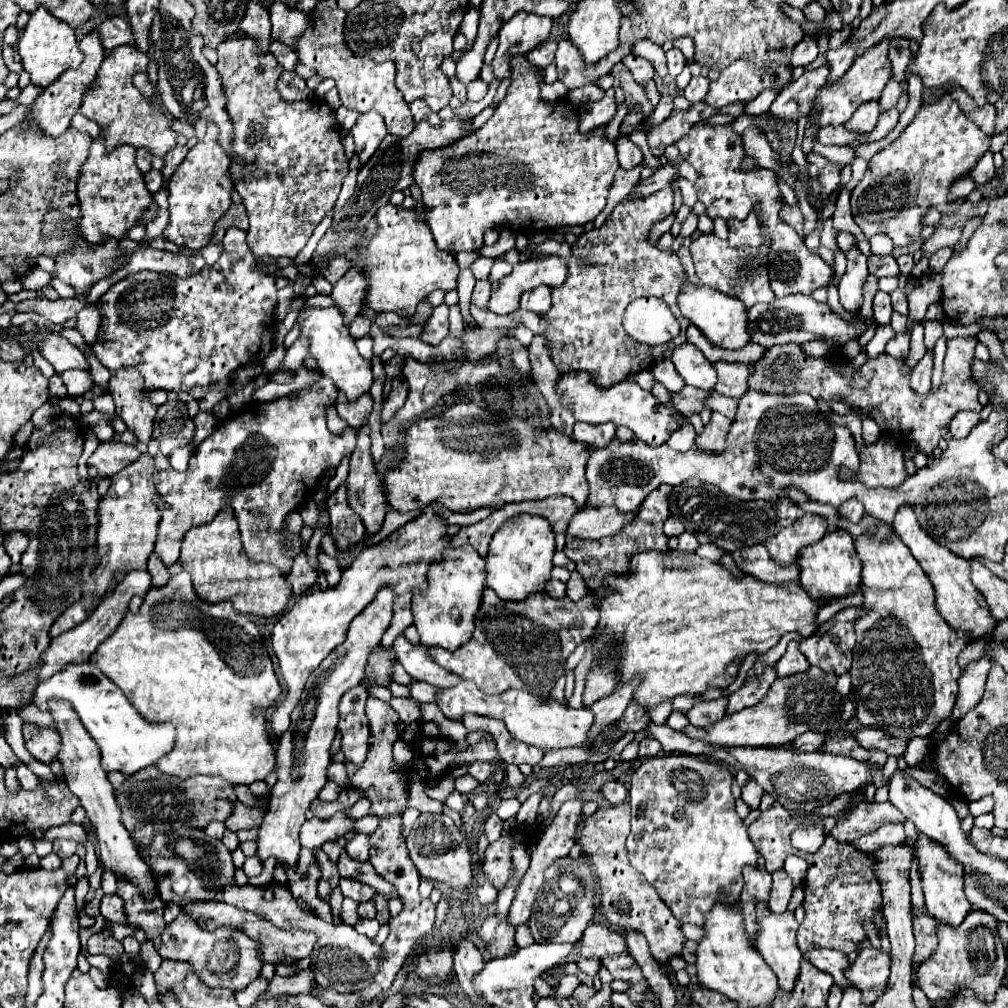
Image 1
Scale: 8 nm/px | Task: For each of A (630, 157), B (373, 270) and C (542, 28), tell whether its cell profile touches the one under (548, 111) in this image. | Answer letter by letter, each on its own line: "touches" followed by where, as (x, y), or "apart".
A: touches (616, 155)
B: touches (435, 240)
C: touches (511, 63)

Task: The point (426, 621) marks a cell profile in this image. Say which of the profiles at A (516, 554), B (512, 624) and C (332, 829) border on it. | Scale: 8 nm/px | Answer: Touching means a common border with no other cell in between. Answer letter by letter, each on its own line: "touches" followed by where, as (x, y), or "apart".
A: touches (485, 571)
B: touches (472, 632)
C: apart

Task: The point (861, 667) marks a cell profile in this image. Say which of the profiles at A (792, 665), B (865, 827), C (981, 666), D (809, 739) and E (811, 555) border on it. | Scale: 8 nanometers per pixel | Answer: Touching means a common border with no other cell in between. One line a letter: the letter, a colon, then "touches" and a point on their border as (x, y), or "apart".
A: apart
B: apart
C: touches (957, 691)
D: apart
E: touches (861, 562)

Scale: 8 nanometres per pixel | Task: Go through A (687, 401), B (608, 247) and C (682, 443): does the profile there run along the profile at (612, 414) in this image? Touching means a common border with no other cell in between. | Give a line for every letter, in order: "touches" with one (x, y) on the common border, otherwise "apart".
A: touches (679, 413)
B: touches (591, 381)
C: touches (675, 430)

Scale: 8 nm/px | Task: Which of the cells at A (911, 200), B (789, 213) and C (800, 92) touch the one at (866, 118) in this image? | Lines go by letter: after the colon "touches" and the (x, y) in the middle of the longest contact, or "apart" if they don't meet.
A: apart
B: apart
C: apart

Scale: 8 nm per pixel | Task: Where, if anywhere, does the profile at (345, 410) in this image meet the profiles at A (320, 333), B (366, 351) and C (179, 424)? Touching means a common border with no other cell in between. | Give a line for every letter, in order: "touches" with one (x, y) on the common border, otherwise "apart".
A: touches (353, 399)
B: apart
C: apart

